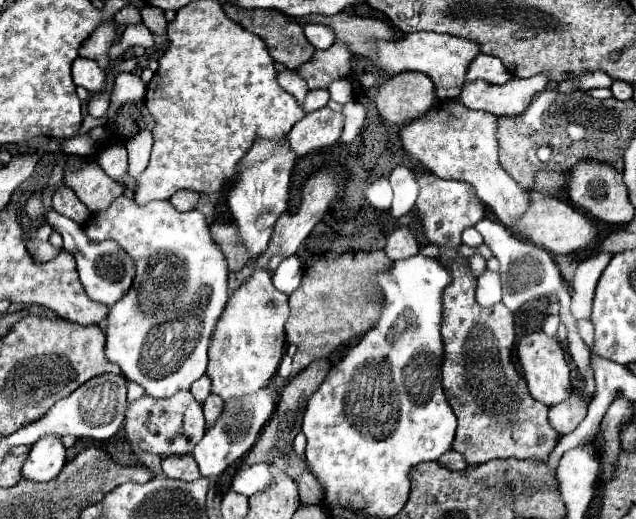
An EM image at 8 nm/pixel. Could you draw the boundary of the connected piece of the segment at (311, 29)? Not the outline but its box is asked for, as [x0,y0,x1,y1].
[304,23,336,50]

